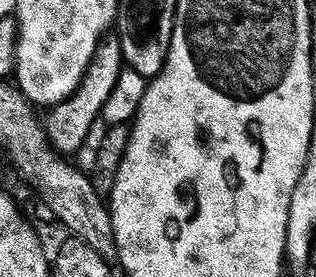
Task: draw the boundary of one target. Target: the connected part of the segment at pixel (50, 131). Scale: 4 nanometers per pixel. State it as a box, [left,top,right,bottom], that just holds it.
[46,36,126,156]

